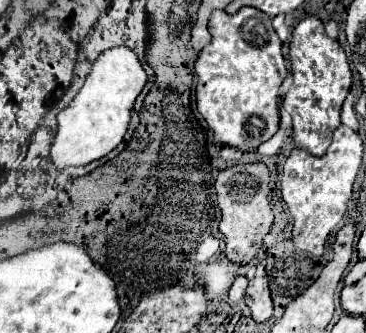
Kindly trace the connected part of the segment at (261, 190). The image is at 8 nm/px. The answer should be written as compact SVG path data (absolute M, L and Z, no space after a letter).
M263 163L235 165L219 173L215 181L221 221L219 233L225 241L225 253L255 253L263 245L263 237L269 233L273 213L269 207L269 169Z

